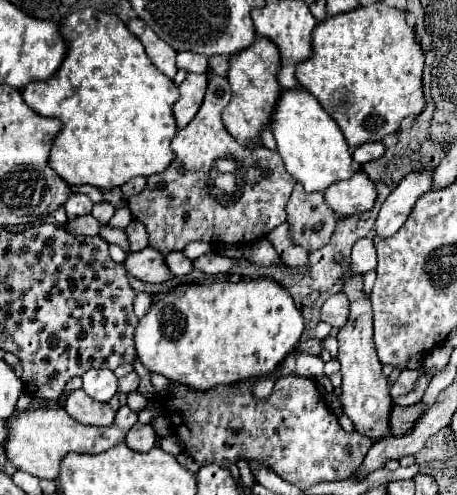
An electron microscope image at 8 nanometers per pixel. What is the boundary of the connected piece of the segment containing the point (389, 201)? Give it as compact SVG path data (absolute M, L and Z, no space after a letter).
M425 169L421 173L409 173L393 191L391 195L385 199L385 203L381 205L379 217L375 221L375 231L379 235L393 235L397 233L397 229L401 229L401 225L407 221L411 209L415 207L415 201L433 189L433 169Z

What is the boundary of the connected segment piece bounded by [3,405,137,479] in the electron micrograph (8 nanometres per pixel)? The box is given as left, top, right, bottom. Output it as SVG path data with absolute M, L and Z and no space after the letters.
M128 405L121 406L115 415L115 421L107 427L89 427L81 425L75 421L63 407L49 409L49 407L39 407L39 409L25 409L19 411L17 415L11 415L5 423L7 437L3 441L5 455L9 463L13 463L17 469L35 475L39 479L57 479L59 473L59 463L61 457L75 451L75 453L101 453L117 443L121 443L131 429L131 425L137 421L137 413L129 409Z

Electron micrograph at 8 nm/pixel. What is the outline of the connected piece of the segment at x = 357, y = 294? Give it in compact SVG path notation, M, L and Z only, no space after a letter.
M351 265L345 267L343 271L343 293L349 297L351 303L351 313L343 329L339 329L337 341L339 341L339 363L341 363L341 391L343 395L341 405L343 413L353 421L357 433L371 437L373 441L389 435L389 405L393 405L389 397L389 387L387 387L387 377L381 373L381 363L377 359L377 349L373 343L373 311L371 311L371 301L367 299L363 291L363 275L353 273Z

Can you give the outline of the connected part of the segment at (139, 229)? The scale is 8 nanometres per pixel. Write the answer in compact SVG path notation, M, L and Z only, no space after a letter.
M135 219L127 225L125 233L127 233L127 237L129 237L129 247L131 247L131 251L141 251L141 249L145 249L145 247L149 245L145 227L143 227L141 223L137 223Z

